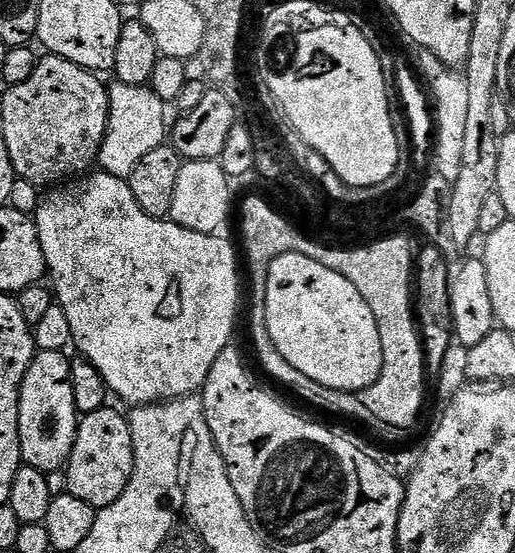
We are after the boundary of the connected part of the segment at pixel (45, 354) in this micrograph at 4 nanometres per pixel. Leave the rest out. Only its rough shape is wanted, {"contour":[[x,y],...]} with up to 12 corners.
{"contour":[[43,351],[21,376],[19,453],[62,471],[81,415],[72,359]]}

